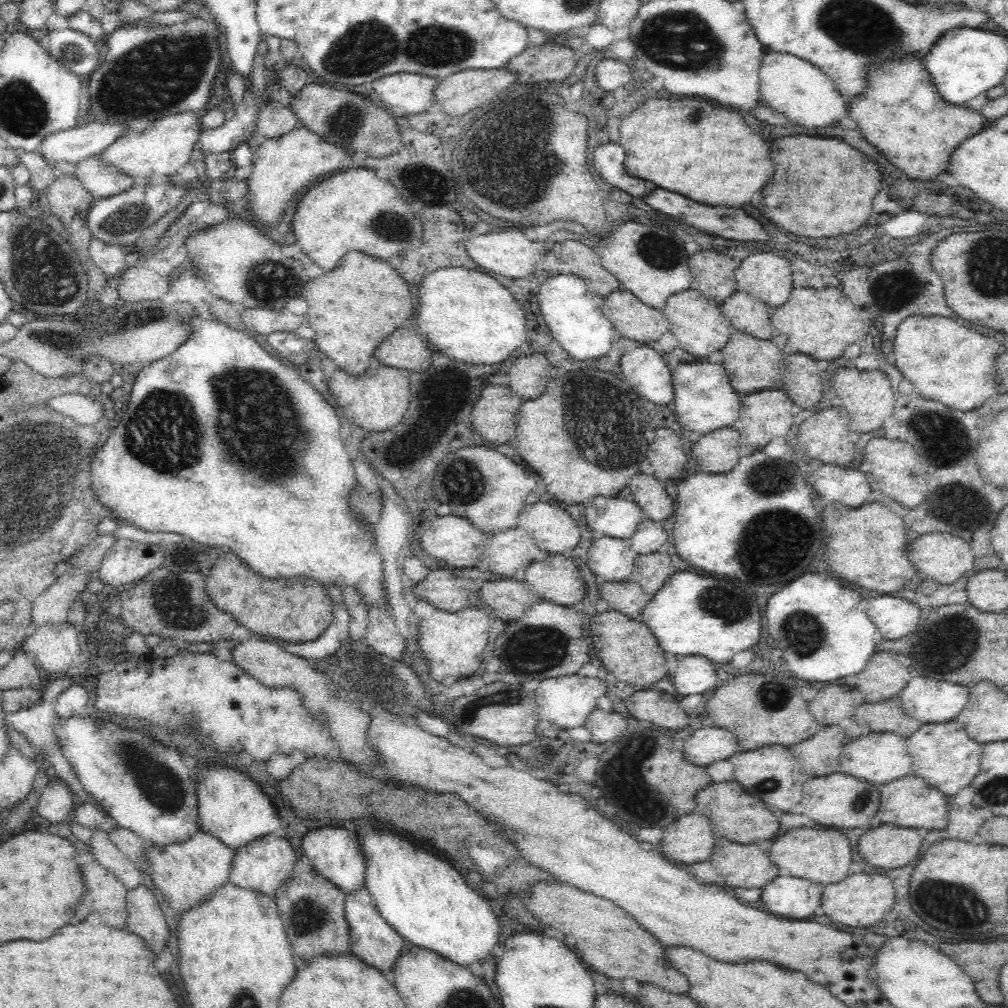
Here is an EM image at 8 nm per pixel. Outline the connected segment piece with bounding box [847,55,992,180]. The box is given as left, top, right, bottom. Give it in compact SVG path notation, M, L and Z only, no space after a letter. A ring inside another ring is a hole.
M906 55L870 65L867 68L867 85L858 96L852 98L852 108L849 108L847 115L856 122L864 138L904 174L916 180L936 180L938 174L947 172L949 158L954 149L968 137L990 126L992 120L984 117L978 110L970 110L964 105L952 105L942 100L929 72L922 67L922 61L916 55Z

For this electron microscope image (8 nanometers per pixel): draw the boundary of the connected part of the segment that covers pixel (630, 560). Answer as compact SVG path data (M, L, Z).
M594 535L584 562L599 582L618 582L632 574L635 555L627 539Z

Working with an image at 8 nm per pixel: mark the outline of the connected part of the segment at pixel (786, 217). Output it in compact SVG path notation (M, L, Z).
M784 136L774 140L772 144L772 162L776 164L776 174L762 190L766 200L776 202L772 208L760 208L760 212L784 228L786 232L806 236L806 238L828 238L842 236L858 230L872 214L872 200L876 190L880 190L880 174L882 173L873 160L868 160L860 150L848 146L842 140L834 138L814 138L814 136Z

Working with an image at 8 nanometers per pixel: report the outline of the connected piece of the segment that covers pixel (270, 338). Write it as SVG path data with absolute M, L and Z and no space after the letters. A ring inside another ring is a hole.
M272 332L266 336L266 341L276 348L282 358L294 365L306 364L318 354L318 348L313 341L298 337L292 332Z

